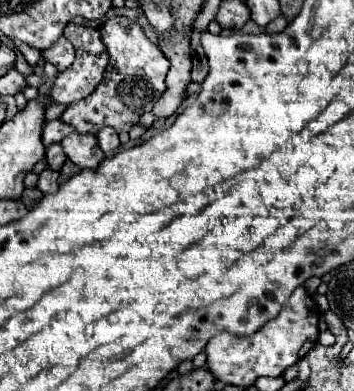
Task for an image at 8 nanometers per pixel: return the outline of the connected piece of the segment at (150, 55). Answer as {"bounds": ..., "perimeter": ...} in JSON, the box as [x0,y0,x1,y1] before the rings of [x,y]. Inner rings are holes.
{"bounds":[60,16,170,134],"perimeter":[[[116,16],[100,26],[100,34],[110,58],[104,78],[90,96],[70,104],[60,116],[80,134],[98,134],[104,126],[112,126],[116,132],[128,132],[166,90],[164,80],[170,62],[166,60],[162,50],[146,38],[138,22],[124,16]]]}

